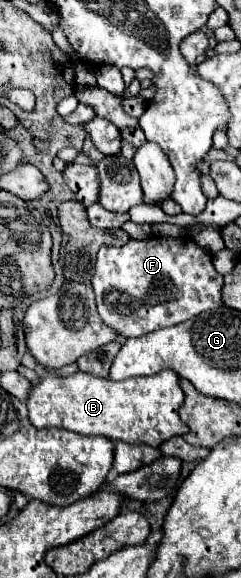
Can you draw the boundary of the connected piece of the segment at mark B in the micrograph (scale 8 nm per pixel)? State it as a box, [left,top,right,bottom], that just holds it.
[26,369,186,447]

